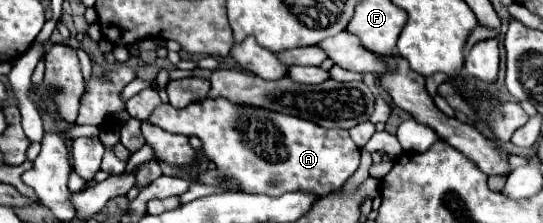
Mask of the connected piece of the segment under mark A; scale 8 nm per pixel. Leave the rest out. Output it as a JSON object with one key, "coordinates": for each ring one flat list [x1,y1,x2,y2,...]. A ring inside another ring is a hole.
{"coordinates":[[206,99,200,103,192,103,184,109,174,109,172,105,160,105,152,111,152,115,146,121,168,133,196,135,198,139,202,139,204,143,202,153,216,163,216,169,220,173,240,181,244,193,264,193,264,195,278,197,288,191,312,191,322,197,322,195,328,195,330,191,338,191,360,165,360,149,356,147,348,131,324,129,324,127,318,127,316,123,296,119,292,115,270,113,258,107,232,105,226,99]]}

